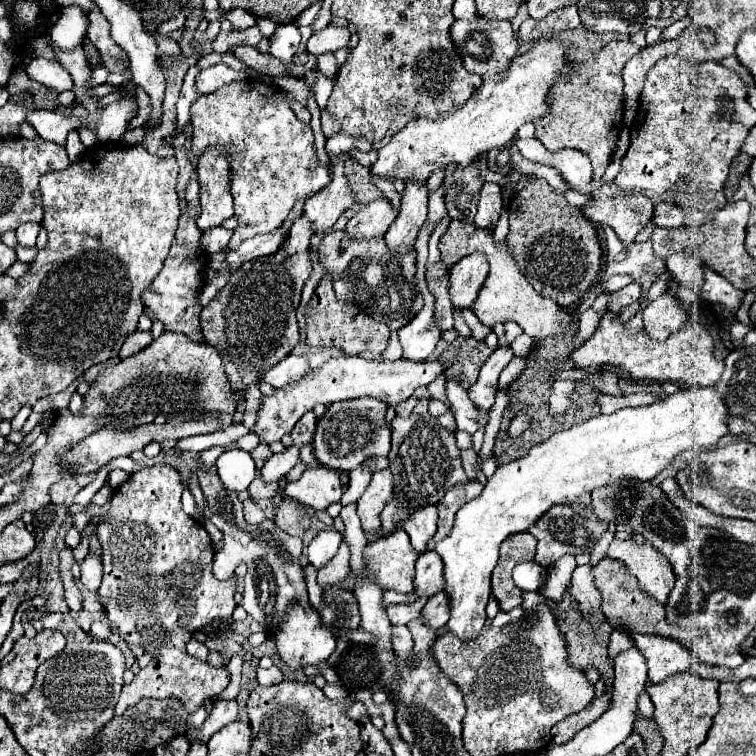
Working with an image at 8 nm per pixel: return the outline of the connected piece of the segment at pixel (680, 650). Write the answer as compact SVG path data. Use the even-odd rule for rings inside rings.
M623 628L625 632L629 632L629 636L635 642L635 648L643 654L645 662L647 662L647 674L649 674L649 682L659 684L665 678L669 678L671 674L683 672L689 668L693 654L689 650L685 650L677 640L673 638L665 638L665 636L655 636L655 634L639 634L633 630Z

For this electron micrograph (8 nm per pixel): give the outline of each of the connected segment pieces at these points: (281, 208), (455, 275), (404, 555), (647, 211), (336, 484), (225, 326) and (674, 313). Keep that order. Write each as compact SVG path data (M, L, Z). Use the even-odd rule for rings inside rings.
M239 80L231 82L217 92L211 92L207 96L199 96L195 104L191 106L191 124L193 124L193 140L191 140L191 154L193 158L201 158L203 152L209 146L219 148L221 154L229 160L231 170L231 196L233 196L233 208L235 218L239 220L237 228L233 230L229 248L239 246L239 242L253 238L257 234L269 234L275 232L297 200L307 198L323 190L329 182L329 170L319 164L315 150L313 150L313 130L309 124L301 122L295 112L289 106L289 98L285 92L273 84L259 82L259 80Z
M475 252L457 262L449 272L449 294L455 308L471 308L485 278L489 274L489 262L483 254Z
M395 530L395 542L369 542L363 550L365 574L375 578L381 590L395 590L401 594L413 592L415 562L419 554L409 542L405 530ZM379 566L383 572L379 572Z
M641 192L599 196L591 206L583 208L583 214L595 224L607 224L615 228L618 238L624 244L631 244L653 216L649 204L653 202Z
M317 466L313 470L305 470L299 480L289 482L283 496L311 510L325 510L329 504L341 500L341 492L339 470Z
M303 216L297 218L295 224L291 226L291 232L289 232L287 240L283 242L281 250L277 250L271 256L263 256L263 258L243 264L237 272L231 274L229 282L215 294L215 298L199 314L205 342L219 350L219 354L223 358L223 368L225 368L231 388L235 392L245 392L249 386L259 384L263 374L269 368L273 368L275 364L279 364L301 338L295 312L297 312L297 306L301 300L301 290L311 274L311 250L309 250L311 236L313 236L311 224Z
M663 294L643 310L643 332L651 340L663 342L675 330L679 330L685 324L685 320L687 312L681 306L681 302L671 294Z

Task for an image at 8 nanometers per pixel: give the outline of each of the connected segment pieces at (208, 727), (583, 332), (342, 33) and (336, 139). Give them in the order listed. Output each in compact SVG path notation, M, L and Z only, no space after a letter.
M217 700L217 702L213 704L211 714L209 714L207 720L203 722L203 726L187 732L187 738L191 738L191 742L197 740L197 738L203 740L203 742L207 742L217 730L221 730L221 728L227 726L229 722L235 722L235 720L237 720L237 710L239 710L237 700Z
M591 308L585 310L581 316L579 316L579 334L573 338L571 342L571 350L577 350L579 346L583 346L583 342L587 342L591 338L591 334L597 330L599 326L599 320L601 316L597 312L593 312Z
M329 24L323 30L313 32L313 36L307 40L307 52L315 56L337 52L339 48L345 48L347 42L349 42L349 30Z
M335 134L335 136L327 138L327 142L325 142L325 152L327 152L331 158L335 158L335 156L339 156L339 154L351 150L351 148L359 148L359 150L363 150L363 152L369 152L369 150L371 150L371 144L369 144L367 140L347 138L345 134Z

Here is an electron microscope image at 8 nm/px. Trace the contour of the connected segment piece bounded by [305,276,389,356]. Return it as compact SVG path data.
M323 276L321 284L317 286L307 310L307 344L309 346L327 346L327 348L339 348L347 356L355 356L361 352L373 352L381 354L387 348L389 342L389 328L381 322L375 322L373 318L367 318L361 310L355 310L355 306L343 306L335 298L331 282L327 282L327 276Z

